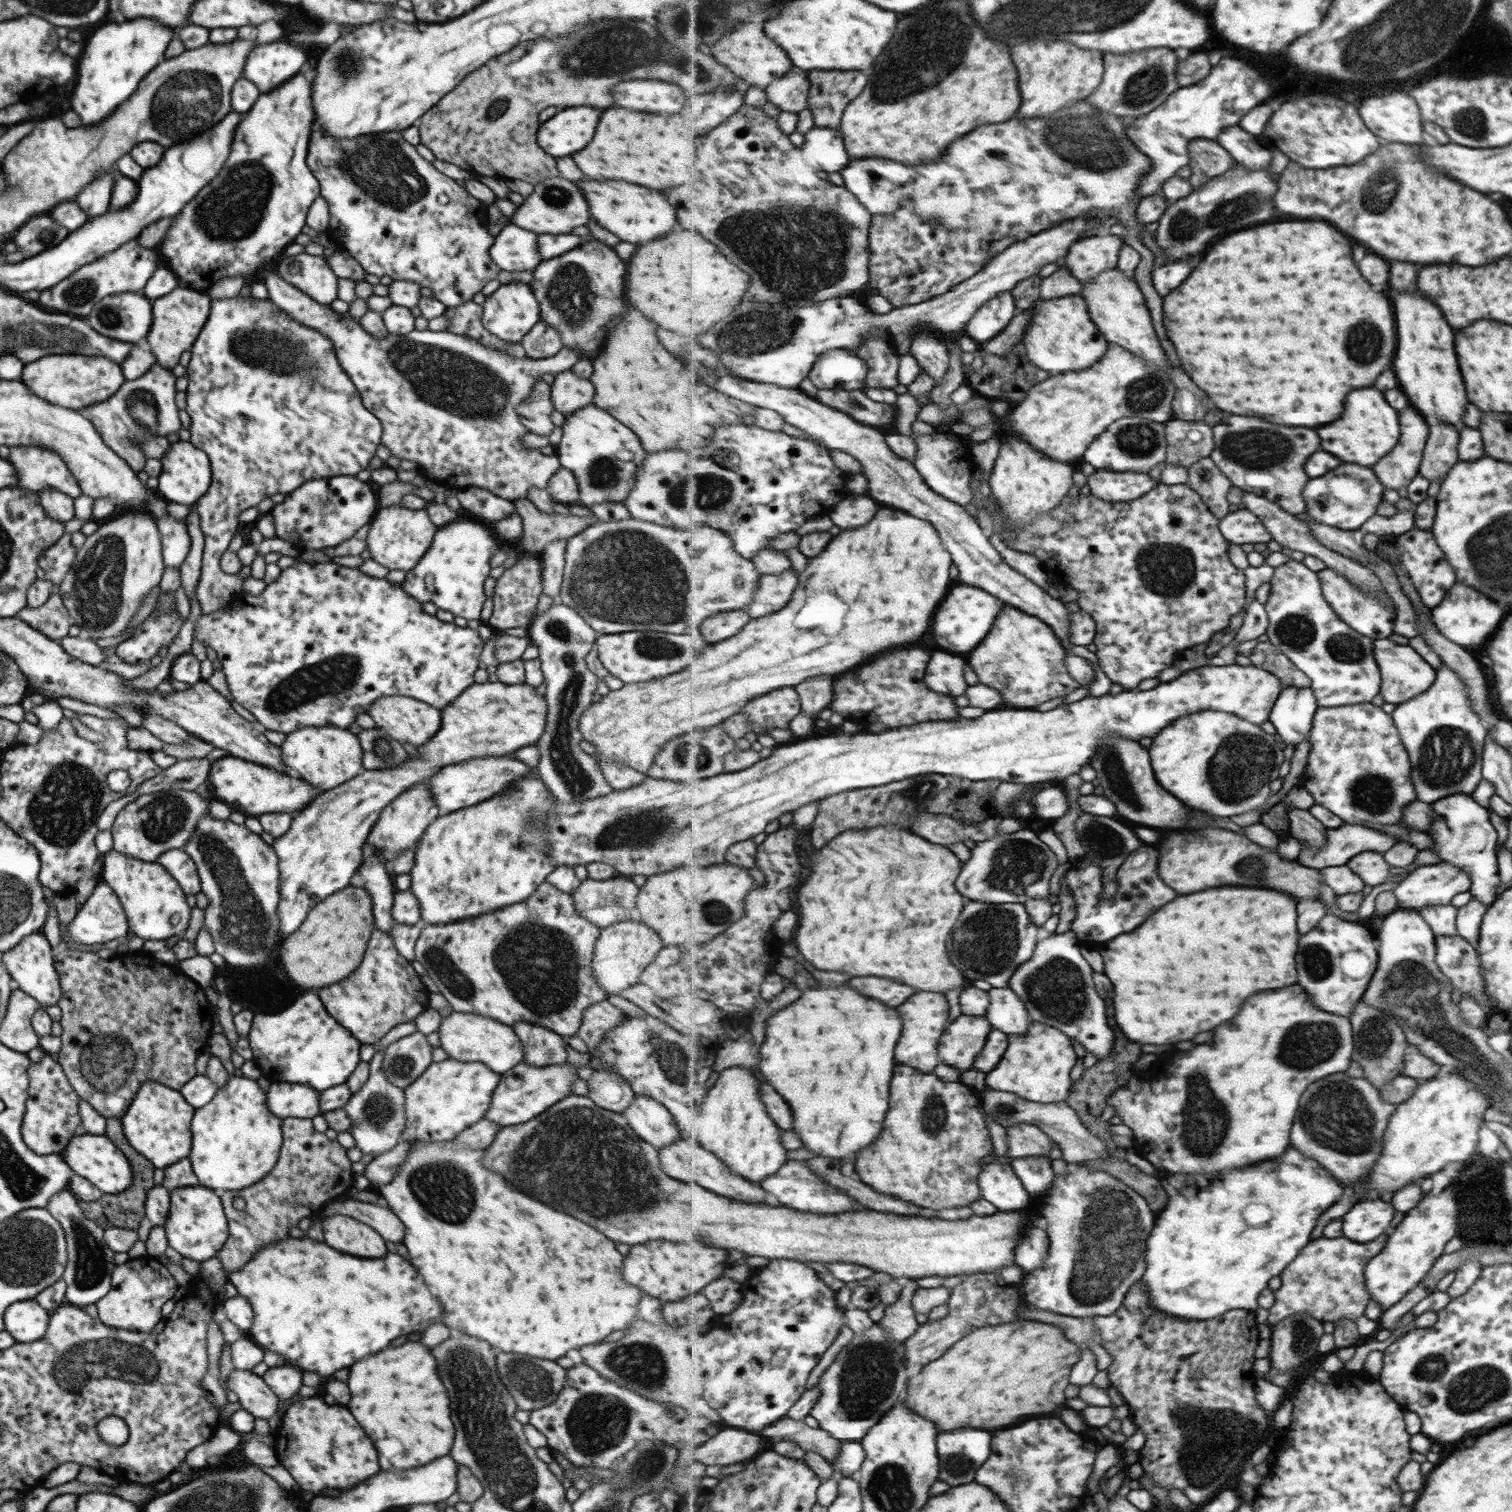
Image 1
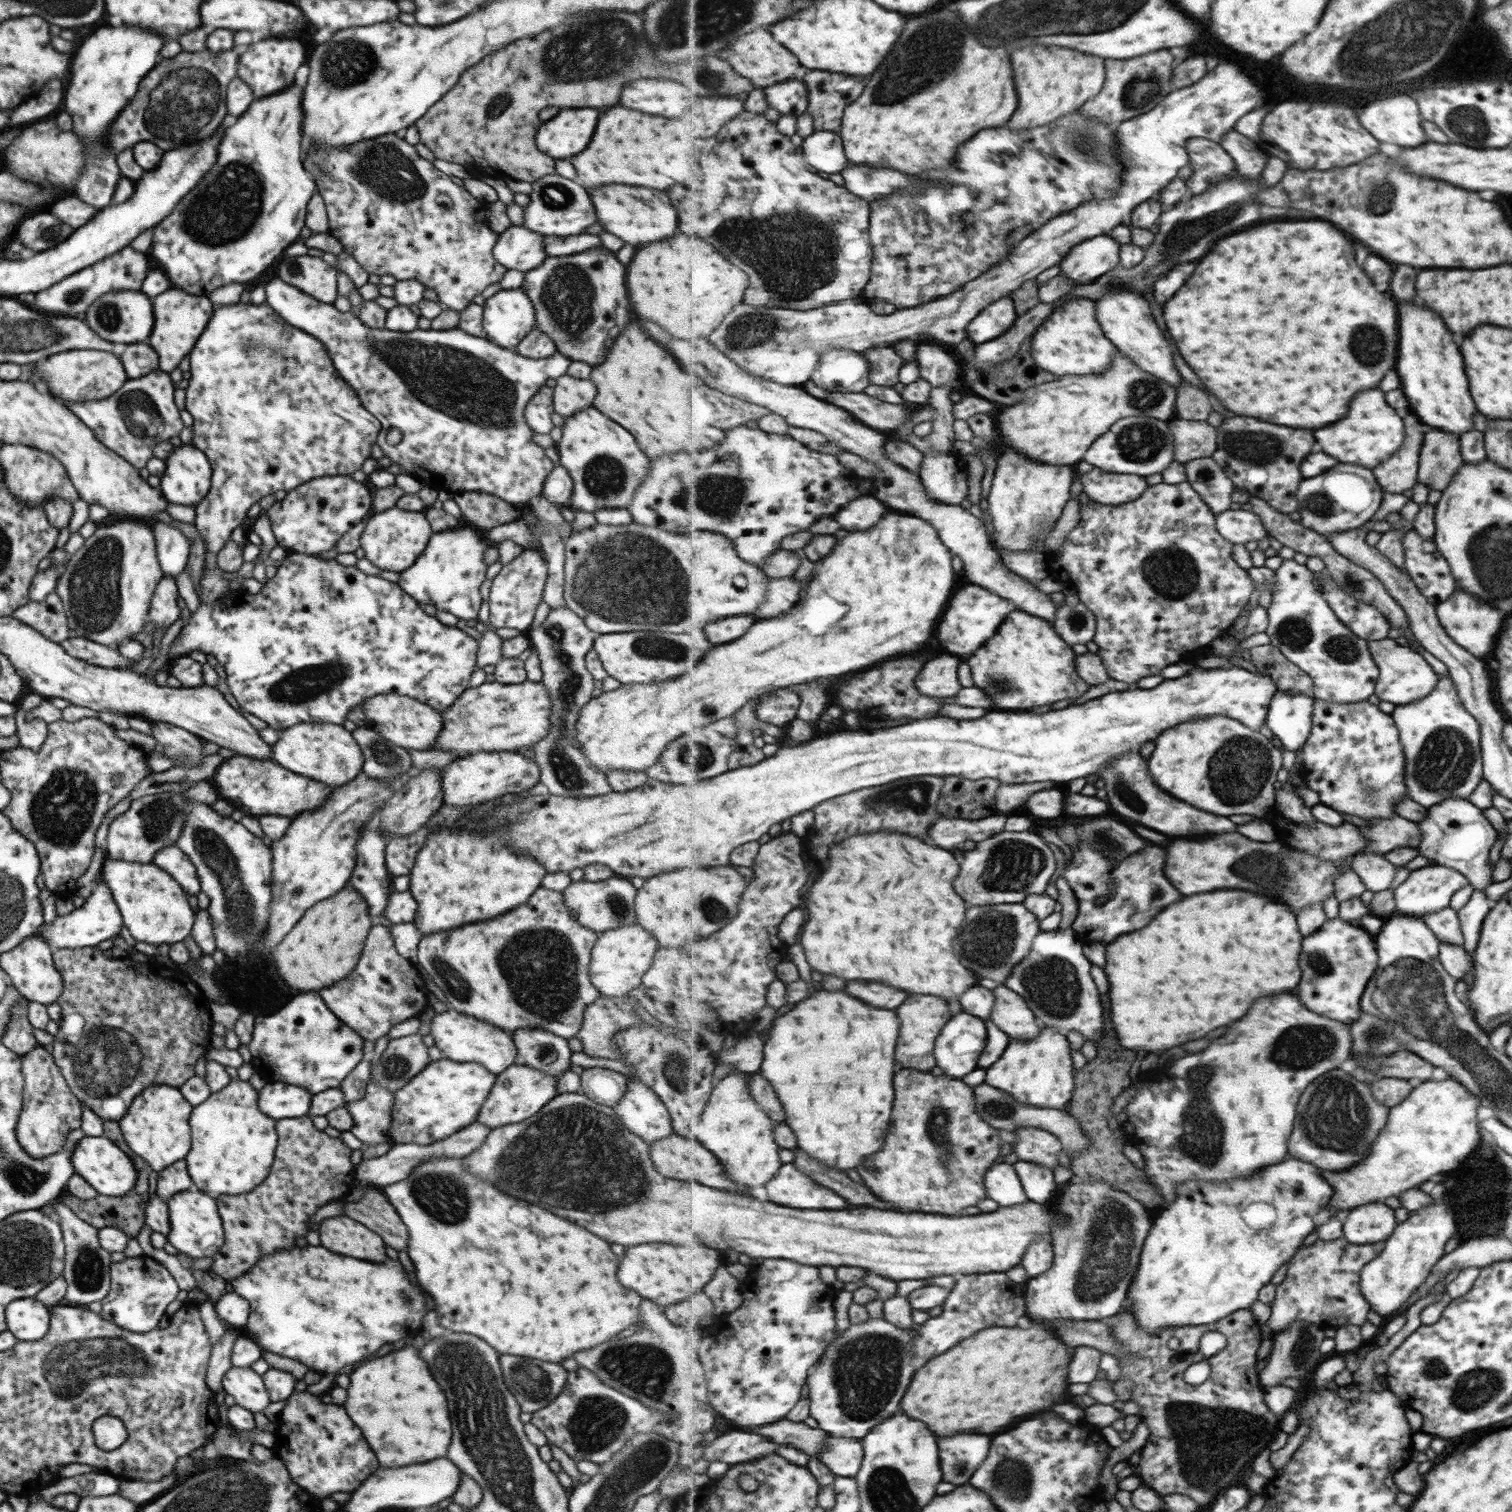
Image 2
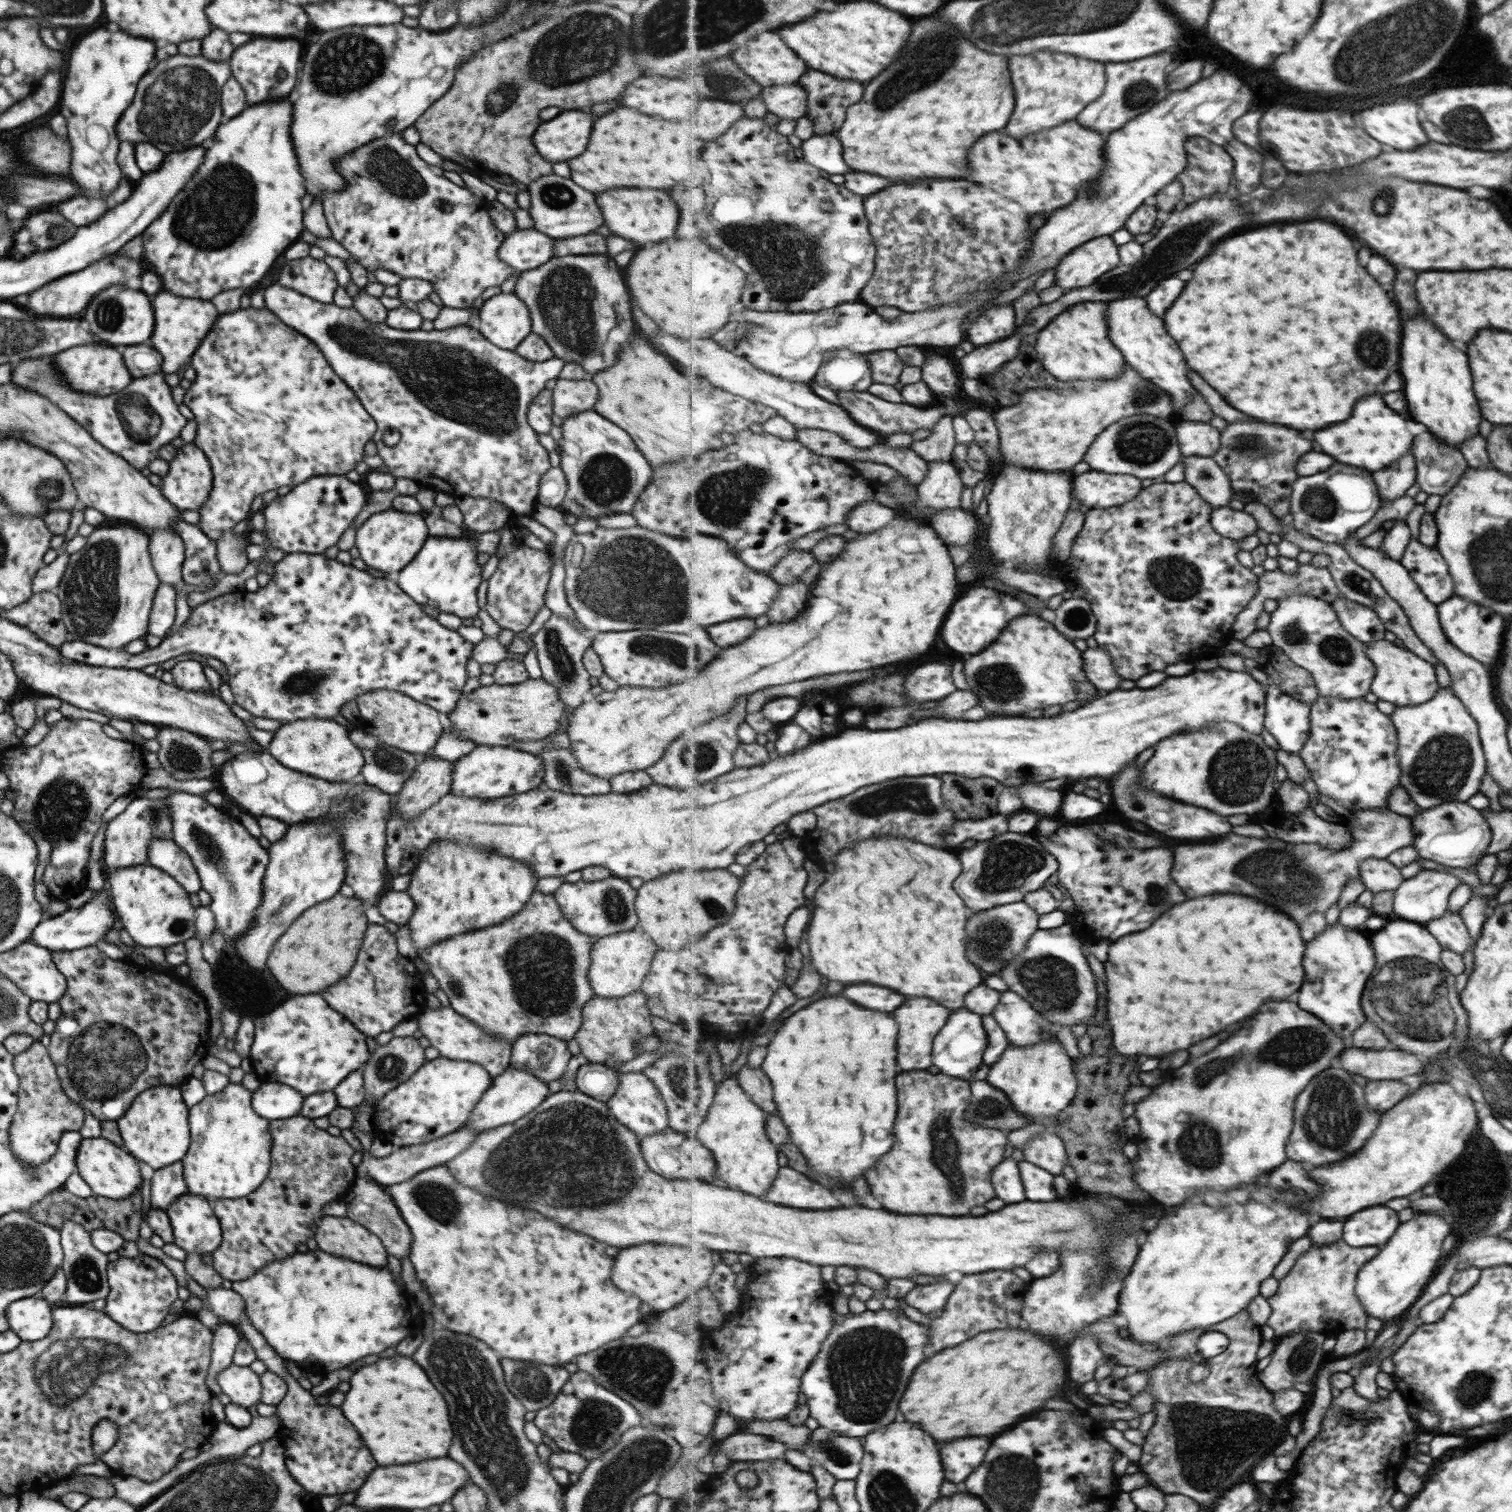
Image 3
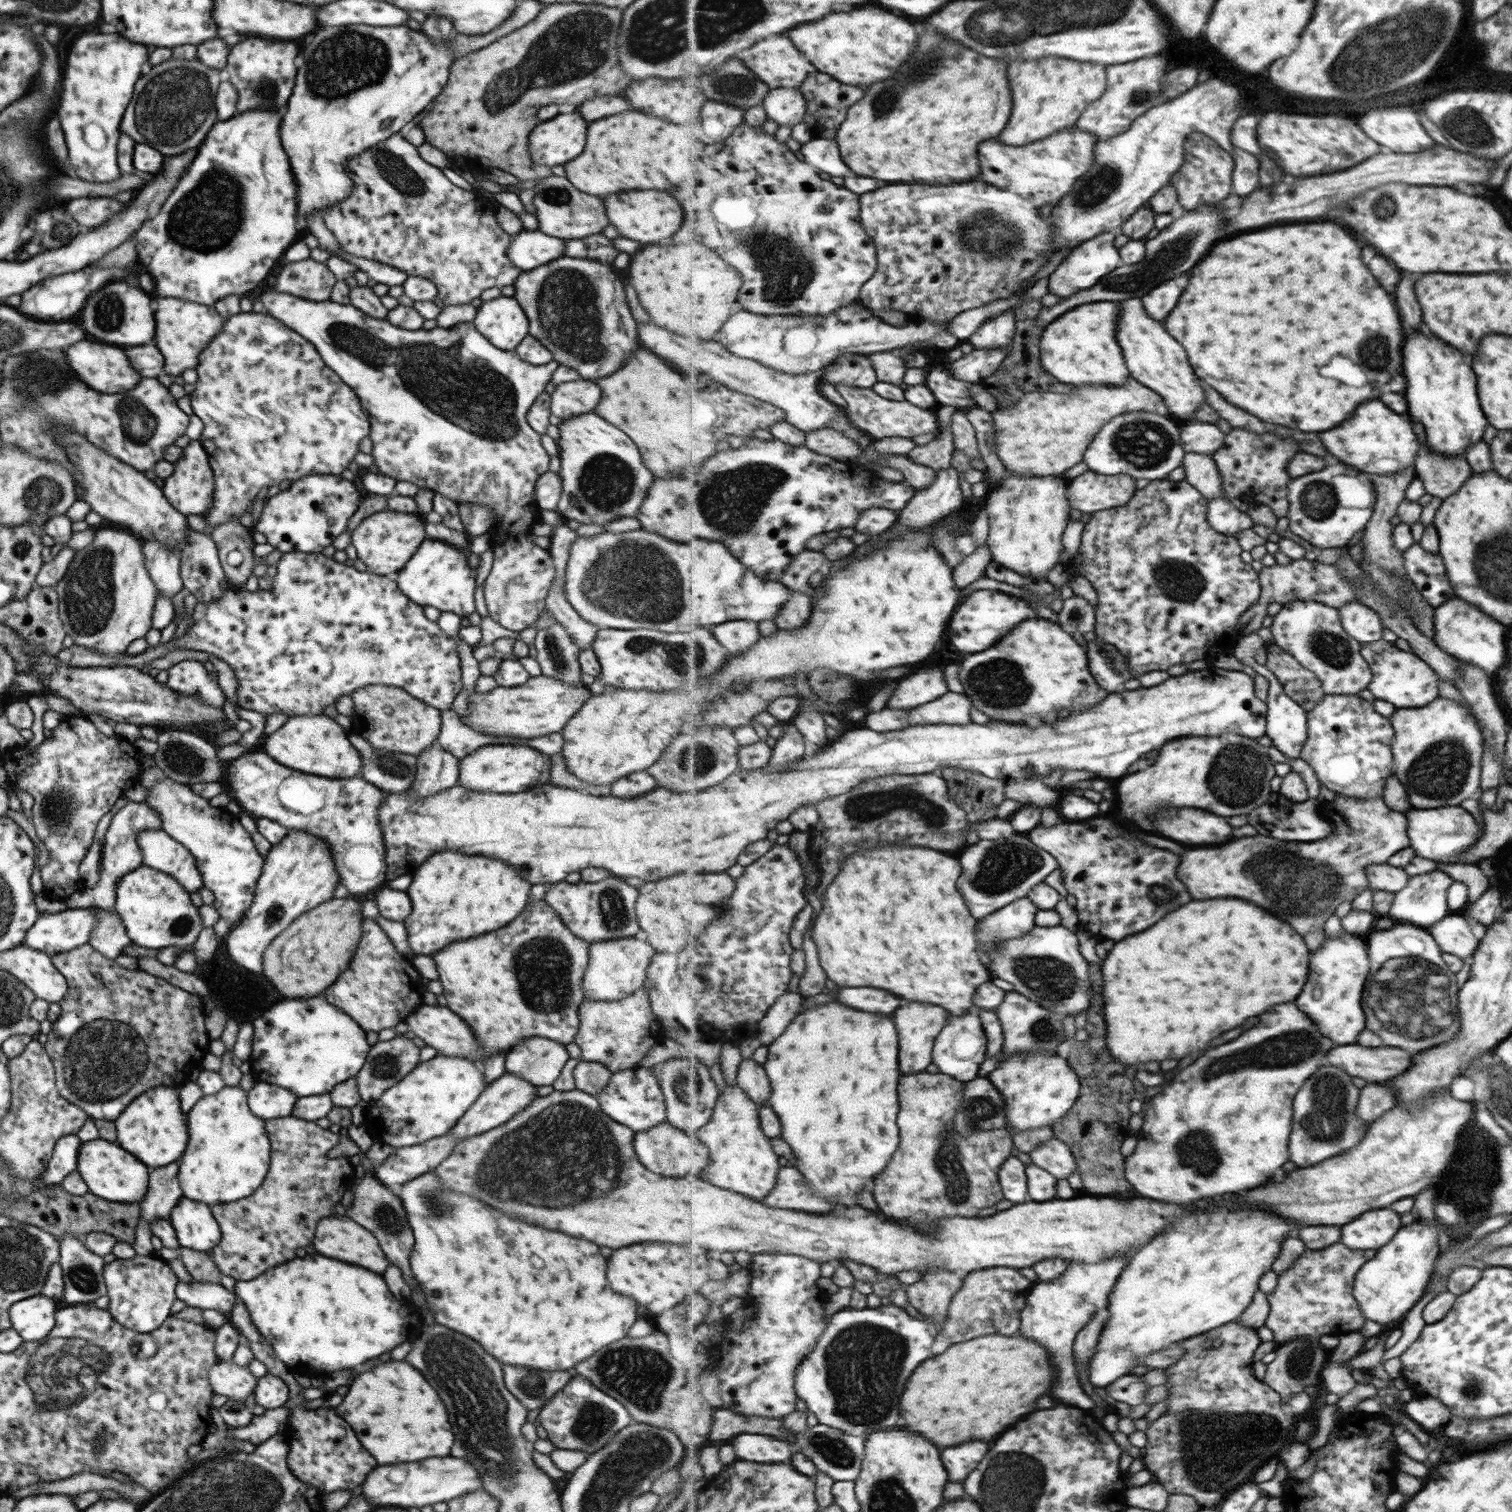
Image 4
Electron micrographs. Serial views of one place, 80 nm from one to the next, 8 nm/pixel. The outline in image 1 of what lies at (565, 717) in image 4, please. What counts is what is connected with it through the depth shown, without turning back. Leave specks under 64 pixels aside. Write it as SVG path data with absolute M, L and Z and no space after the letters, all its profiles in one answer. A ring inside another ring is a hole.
M487 681L484 684L472 683L440 711L439 730L425 744L415 747L416 755L407 755L404 761L391 768L363 769L357 776L339 784L339 787L331 788L315 796L304 809L293 815L287 832L283 836L278 836L272 843L272 849L278 858L280 897L276 916L279 916L279 922L281 922L281 936L295 932L295 928L299 926L299 922L303 922L311 906L315 906L323 898L327 898L349 884L349 878L361 864L362 846L366 842L368 831L383 807L415 784L421 781L427 782L430 776L444 766L482 756L503 756L519 747L535 744L544 731L546 716L545 699L536 694L535 687Z

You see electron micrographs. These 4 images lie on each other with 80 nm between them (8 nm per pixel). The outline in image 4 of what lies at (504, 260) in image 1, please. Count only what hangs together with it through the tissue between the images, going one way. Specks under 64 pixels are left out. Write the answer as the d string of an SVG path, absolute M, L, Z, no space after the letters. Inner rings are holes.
M523 230L511 237L505 256L513 266L521 271L547 264L551 260L563 257L563 240L541 234L539 230Z

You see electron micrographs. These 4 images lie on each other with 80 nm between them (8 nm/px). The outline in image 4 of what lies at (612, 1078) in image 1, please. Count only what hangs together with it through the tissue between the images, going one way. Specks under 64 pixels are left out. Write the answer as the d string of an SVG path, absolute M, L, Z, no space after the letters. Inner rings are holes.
M580 1060L572 1067L575 1089L586 1092L593 1097L606 1088L612 1072L601 1063Z

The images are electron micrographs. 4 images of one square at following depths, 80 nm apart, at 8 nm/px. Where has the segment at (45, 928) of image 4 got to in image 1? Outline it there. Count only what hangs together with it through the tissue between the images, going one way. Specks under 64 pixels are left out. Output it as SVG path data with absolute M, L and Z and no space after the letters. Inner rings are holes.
M99 881L65 929L77 944L101 944L127 936L127 919L117 895Z

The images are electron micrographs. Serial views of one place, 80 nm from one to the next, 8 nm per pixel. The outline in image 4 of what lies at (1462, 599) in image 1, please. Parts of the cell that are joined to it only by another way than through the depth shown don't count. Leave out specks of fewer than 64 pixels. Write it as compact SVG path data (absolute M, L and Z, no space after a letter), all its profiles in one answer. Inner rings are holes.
M1454 597L1442 602L1434 608L1433 641L1442 652L1447 653L1453 660L1461 660L1465 664L1473 664L1483 671L1484 678L1489 680L1495 670L1505 662L1505 628L1499 622L1493 622L1487 613L1470 605L1467 601Z

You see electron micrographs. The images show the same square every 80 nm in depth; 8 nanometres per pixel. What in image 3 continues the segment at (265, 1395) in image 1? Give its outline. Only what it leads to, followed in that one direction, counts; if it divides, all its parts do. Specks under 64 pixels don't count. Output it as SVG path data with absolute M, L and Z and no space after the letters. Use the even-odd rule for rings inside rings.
M229 1365L217 1374L217 1384L231 1403L245 1409L260 1404L259 1375L251 1372L249 1367Z

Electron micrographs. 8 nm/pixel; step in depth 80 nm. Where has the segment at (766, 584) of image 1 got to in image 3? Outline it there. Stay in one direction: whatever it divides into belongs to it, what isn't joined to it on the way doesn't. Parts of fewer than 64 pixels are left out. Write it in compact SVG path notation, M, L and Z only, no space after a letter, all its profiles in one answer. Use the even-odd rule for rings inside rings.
M801 581L795 584L782 584L777 600L767 611L770 622L783 623L795 620L807 608L807 600L809 600L807 594L809 594L809 586Z

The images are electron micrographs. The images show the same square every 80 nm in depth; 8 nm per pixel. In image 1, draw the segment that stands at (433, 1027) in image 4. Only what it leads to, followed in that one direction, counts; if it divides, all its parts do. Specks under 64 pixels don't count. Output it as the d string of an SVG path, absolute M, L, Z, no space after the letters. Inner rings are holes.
M451 1011L441 1019L437 1030L440 1046L449 1059L463 1062L480 1062L500 1075L519 1064L524 1057L522 1044L512 1027L481 1015Z

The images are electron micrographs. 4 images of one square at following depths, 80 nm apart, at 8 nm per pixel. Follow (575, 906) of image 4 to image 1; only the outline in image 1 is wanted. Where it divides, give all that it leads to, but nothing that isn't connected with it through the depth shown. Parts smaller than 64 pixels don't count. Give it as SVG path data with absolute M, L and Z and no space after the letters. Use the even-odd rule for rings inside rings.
M615 876L605 880L581 880L572 890L575 910L600 930L629 920L635 908L637 886L631 878Z

